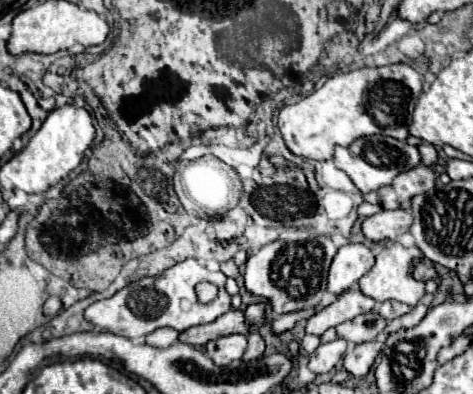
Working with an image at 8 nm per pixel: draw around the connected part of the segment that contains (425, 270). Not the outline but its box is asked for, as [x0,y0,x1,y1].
[414,262,438,282]

